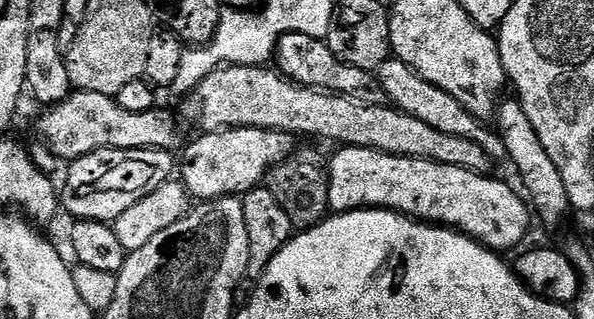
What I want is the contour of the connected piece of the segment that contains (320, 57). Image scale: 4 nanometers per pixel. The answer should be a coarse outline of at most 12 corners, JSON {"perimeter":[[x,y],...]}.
{"perimeter":[[284,34],[276,66],[301,86],[387,105],[377,73],[321,38]]}

